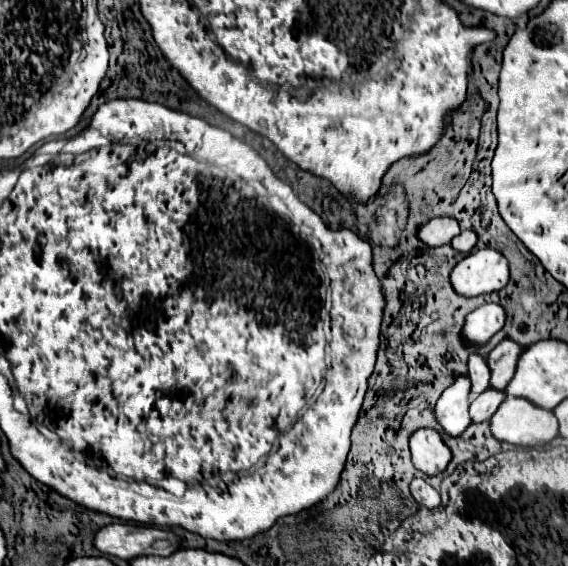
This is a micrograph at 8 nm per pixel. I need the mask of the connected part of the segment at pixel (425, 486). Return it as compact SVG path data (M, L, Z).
M415 477L411 483L409 483L409 489L411 489L411 495L415 499L415 503L423 509L437 509L439 503L441 503L441 497L439 497L439 491L433 489L423 477Z

